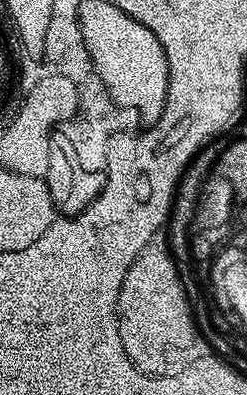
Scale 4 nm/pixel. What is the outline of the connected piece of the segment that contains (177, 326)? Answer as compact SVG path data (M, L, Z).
M156 235L141 247L141 251L133 259L129 271L123 276L119 288L119 342L123 354L132 361L142 373L148 377L169 377L172 373L185 371L185 367L213 355L211 344L203 338L199 329L199 321L191 309L191 298L187 291L185 278L177 264L172 250L166 249L167 241L163 235Z

